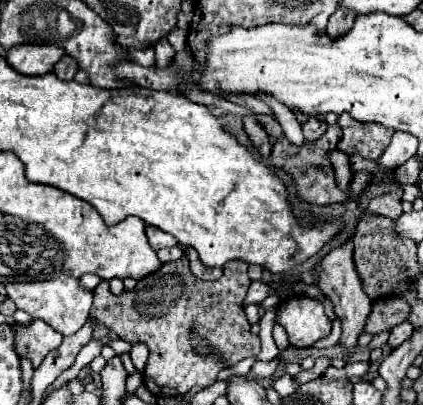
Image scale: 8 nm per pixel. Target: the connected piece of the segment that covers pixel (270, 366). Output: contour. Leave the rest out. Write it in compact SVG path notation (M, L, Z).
M275 358L271 362L255 362L253 368L251 368L251 374L259 376L259 378L267 378L267 376L273 376L273 372L277 370L277 366L283 362L283 358Z

